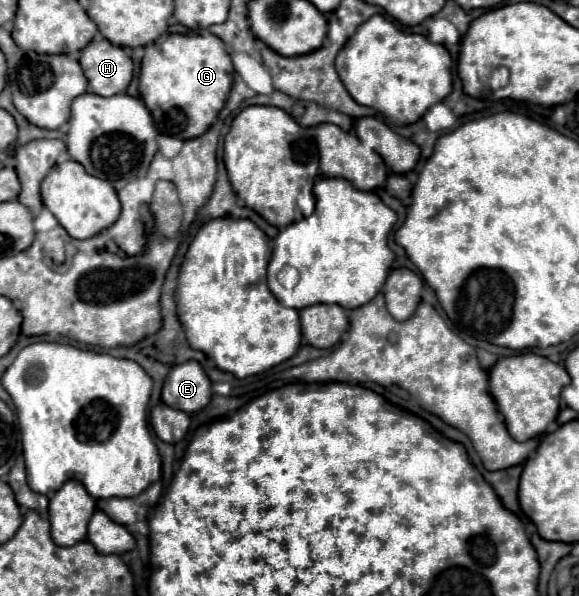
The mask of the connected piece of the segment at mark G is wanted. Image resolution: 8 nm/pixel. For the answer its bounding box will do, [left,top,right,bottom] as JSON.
[139,34,233,140]

